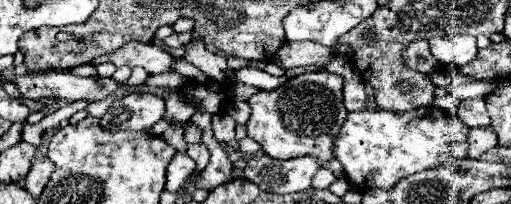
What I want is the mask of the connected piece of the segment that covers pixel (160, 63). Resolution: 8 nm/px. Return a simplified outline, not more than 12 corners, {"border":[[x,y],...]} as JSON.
{"border":[[128,42],[92,64],[142,66],[148,74],[170,70],[172,56],[152,44]]}

